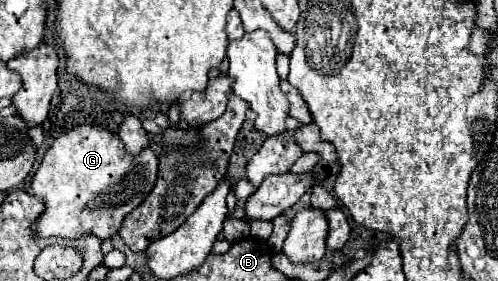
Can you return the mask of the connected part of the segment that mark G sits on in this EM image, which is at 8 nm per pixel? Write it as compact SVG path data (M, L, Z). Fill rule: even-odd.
M77 126L61 134L45 152L31 180L29 192L45 200L45 210L39 216L39 222L31 226L33 236L81 238L91 232L99 240L111 238L119 230L123 218L153 190L157 164L159 158L151 148L145 148L139 156L129 156L119 136L99 126ZM113 184L119 184L119 190L113 190Z

